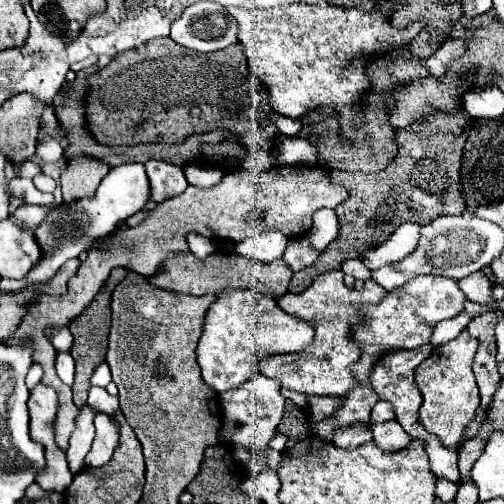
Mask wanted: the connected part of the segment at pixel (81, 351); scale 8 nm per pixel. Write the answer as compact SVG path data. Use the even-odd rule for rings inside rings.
M118 267L118 269L112 269L104 289L100 291L100 295L92 301L92 305L78 317L72 321L70 325L70 331L74 339L72 347L72 357L76 359L76 381L72 385L72 391L74 391L74 403L76 405L84 405L86 403L86 397L88 397L88 389L90 389L90 377L94 373L94 369L104 363L104 357L106 357L106 347L108 347L108 329L110 329L110 323L112 323L112 311L110 311L110 297L112 297L112 291L114 287L118 285L118 281L122 281L126 277L126 269Z

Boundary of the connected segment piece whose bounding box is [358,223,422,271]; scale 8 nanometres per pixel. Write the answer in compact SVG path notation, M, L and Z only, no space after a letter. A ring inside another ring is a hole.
M404 223L394 231L394 235L388 241L384 241L374 249L368 249L368 253L360 253L358 259L370 271L376 271L378 267L384 267L384 265L398 263L404 257L408 257L412 249L416 249L416 243L420 241L420 229L422 227L416 223Z

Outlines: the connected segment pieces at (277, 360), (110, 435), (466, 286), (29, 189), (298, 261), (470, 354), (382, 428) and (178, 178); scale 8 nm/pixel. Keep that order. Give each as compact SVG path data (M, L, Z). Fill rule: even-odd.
M328 271L318 275L308 289L302 293L286 293L278 299L280 305L284 305L284 311L294 313L296 317L310 323L316 331L314 345L308 351L302 353L288 353L278 357L266 357L258 361L258 371L266 377L278 377L282 381L282 387L308 393L308 395L330 395L330 397L342 397L348 391L356 389L356 381L352 377L350 367L360 359L360 345L352 341L352 333L356 329L356 321L360 321L360 315L356 309L366 303L382 301L388 295L386 289L380 289L372 279L364 283L362 291L348 289L344 285L344 279L340 271Z
M102 415L104 419L94 419L96 437L92 443L92 449L86 455L86 467L102 467L112 459L112 453L118 445L118 429L120 425L110 417Z
M472 273L470 277L464 277L460 279L460 289L464 291L464 295L468 299L474 299L476 303L482 303L482 305L492 305L496 303L496 299L492 297L492 289L494 289L494 283L482 273Z
M14 177L10 181L10 195L24 197L26 203L34 203L34 205L50 205L54 201L52 193L39 191L33 180L25 177Z
M298 237L298 239L290 239L288 249L284 253L284 261L290 267L290 271L300 271L308 265L312 265L316 261L318 253L310 247L306 237Z
M464 329L456 339L448 341L446 345L434 347L432 355L426 361L422 361L416 369L416 383L424 397L418 411L420 425L428 433L434 433L446 449L454 449L462 441L466 427L474 421L476 411L480 407L478 385L472 373L472 363L476 357L478 343L480 341Z
M390 419L390 421L384 421L384 423L372 423L370 429L372 429L372 435L374 435L374 443L380 449L390 451L390 453L404 449L412 439L396 419Z
M148 161L146 174L150 183L150 201L162 203L168 197L180 195L188 183L182 173L182 167L164 161Z

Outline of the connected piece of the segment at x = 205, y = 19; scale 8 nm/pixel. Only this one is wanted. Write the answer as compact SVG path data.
M196 3L172 23L170 37L192 51L218 51L238 43L238 21L216 3Z

